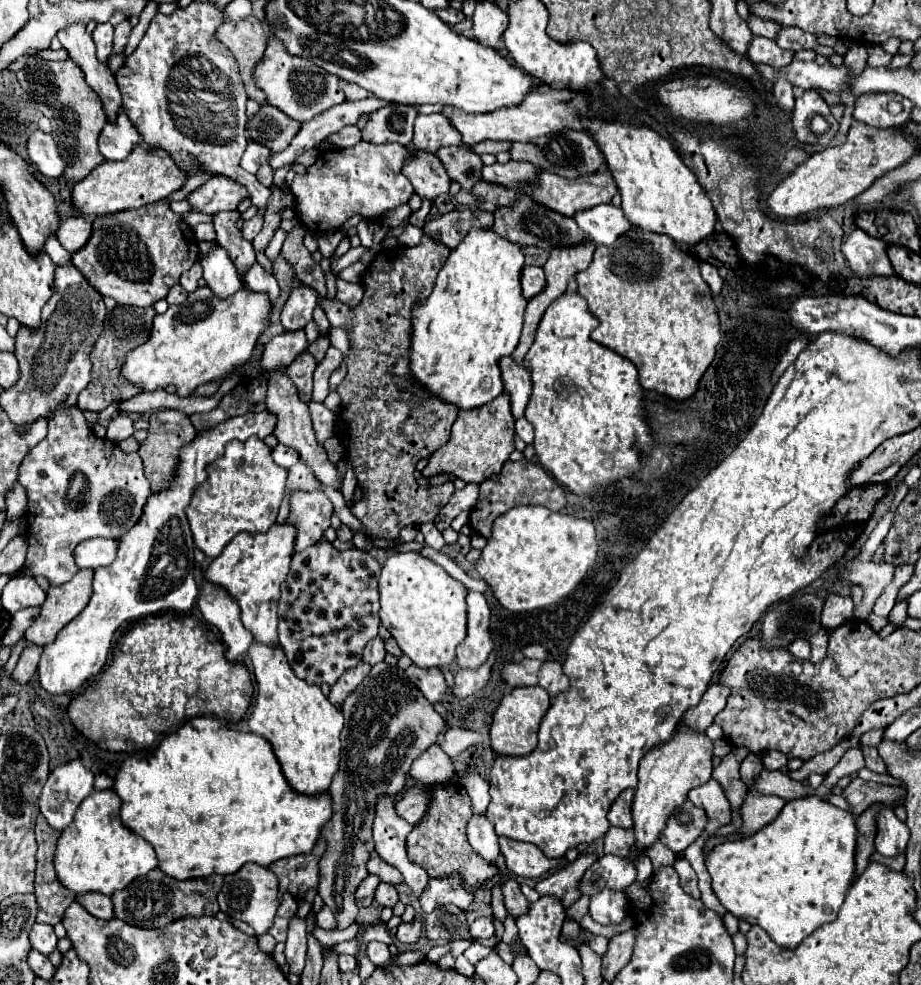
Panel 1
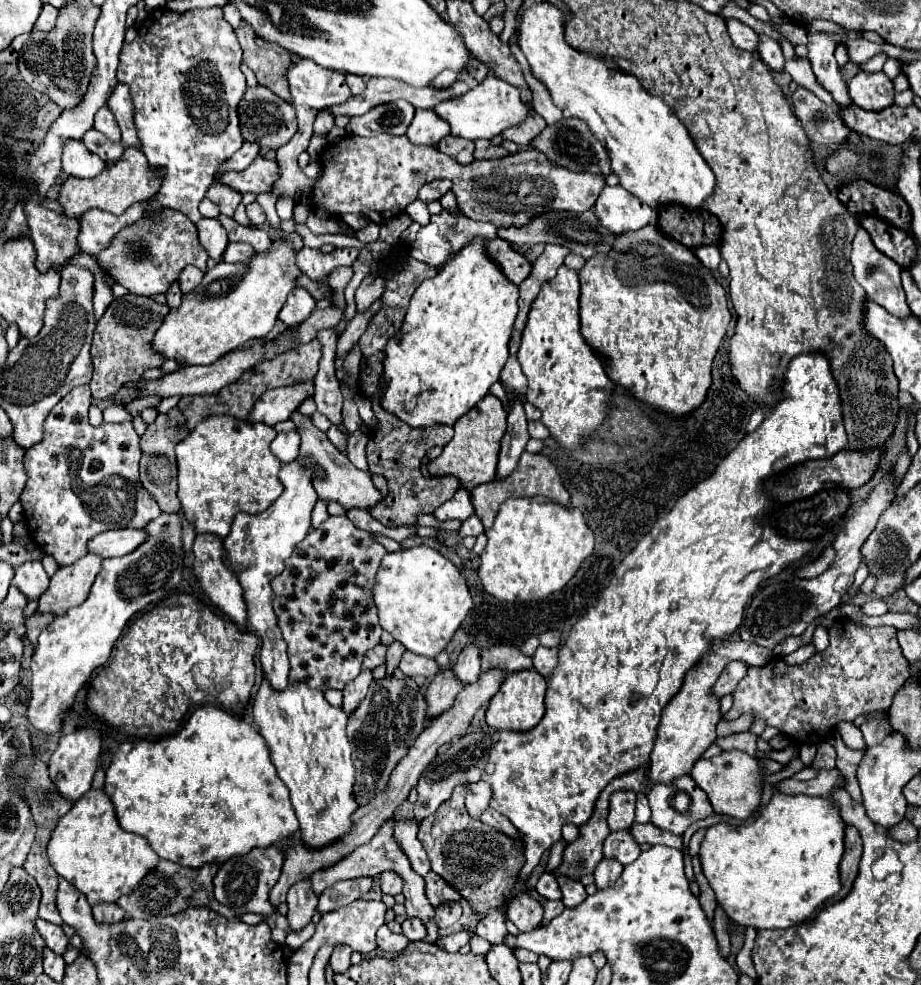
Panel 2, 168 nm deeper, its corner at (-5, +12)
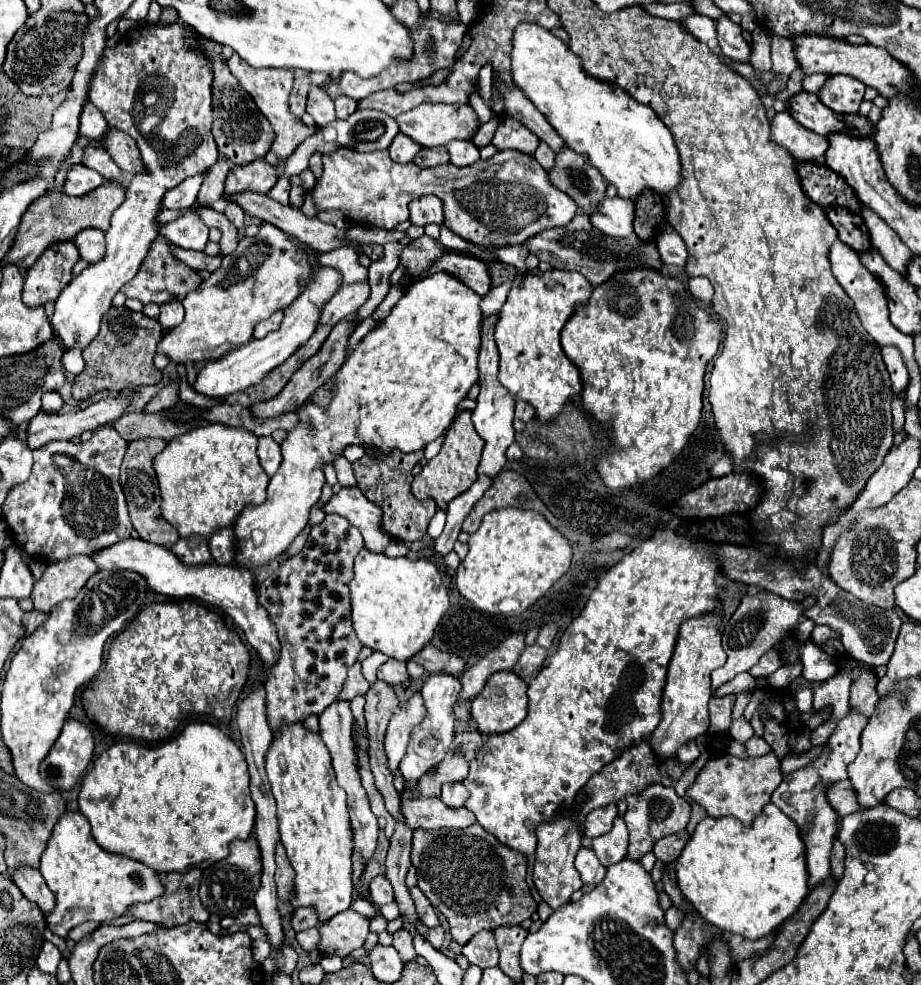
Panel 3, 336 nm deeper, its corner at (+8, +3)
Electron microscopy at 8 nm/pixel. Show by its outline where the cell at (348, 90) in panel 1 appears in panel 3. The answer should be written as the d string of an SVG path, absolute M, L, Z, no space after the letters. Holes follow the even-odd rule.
M340 98L334 102L336 104L336 116L340 120L346 120L354 110L356 110L356 104L352 100L346 100L346 98Z

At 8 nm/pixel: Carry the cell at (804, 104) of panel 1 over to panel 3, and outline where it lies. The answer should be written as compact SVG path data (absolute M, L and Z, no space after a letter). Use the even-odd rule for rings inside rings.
M786 110L776 114L772 120L772 140L786 148L798 162L818 162L828 148L828 140L824 136L818 136L816 132L802 128Z

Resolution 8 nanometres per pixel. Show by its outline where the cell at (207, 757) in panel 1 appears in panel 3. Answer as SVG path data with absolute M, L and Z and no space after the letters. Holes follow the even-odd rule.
M190 722L178 738L168 740L164 744L144 746L144 744L132 744L132 742L118 742L118 744L110 746L108 750L104 750L94 760L92 770L82 778L80 792L78 792L78 808L88 818L96 844L100 848L104 848L106 852L128 856L132 860L138 860L138 862L150 866L156 872L164 872L164 874L168 874L168 872L186 872L192 866L198 866L202 862L218 862L218 860L226 858L230 854L228 846L230 846L232 840L236 840L236 838L246 840L252 834L252 828L254 828L254 802L250 798L248 782L250 782L248 766L246 766L246 758L242 756L240 748L220 728L216 728L208 722Z

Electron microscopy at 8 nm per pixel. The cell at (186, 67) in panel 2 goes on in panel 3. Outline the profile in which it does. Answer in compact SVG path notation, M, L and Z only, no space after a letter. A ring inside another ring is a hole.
M170 24L170 26L136 26L134 30L126 32L116 48L106 48L100 60L100 66L94 70L92 82L90 82L90 102L96 104L96 108L104 114L110 128L122 130L130 134L140 152L142 160L146 164L146 174L134 174L130 186L126 188L124 202L116 208L116 212L110 218L110 228L106 232L106 256L86 268L82 274L78 274L58 296L54 302L54 314L50 318L52 332L58 340L58 346L66 352L74 346L84 350L100 330L100 320L112 306L114 294L138 272L150 242L158 236L158 224L154 222L154 216L160 210L162 196L178 186L182 180L202 174L214 160L218 160L218 150L212 138L212 92L210 92L210 64L202 56L198 56L198 50L190 50L190 44L198 44L198 36L190 32L184 24Z

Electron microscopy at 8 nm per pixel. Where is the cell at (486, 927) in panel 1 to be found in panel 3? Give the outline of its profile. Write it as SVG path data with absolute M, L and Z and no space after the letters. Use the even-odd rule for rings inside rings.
M482 930L478 932L478 936L474 936L464 948L462 954L468 958L470 964L484 968L496 966L498 964L498 948L496 948L496 940L494 934L490 930Z

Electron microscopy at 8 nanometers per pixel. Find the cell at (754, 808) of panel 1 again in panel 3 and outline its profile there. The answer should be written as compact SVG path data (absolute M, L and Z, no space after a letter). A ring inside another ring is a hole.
M842 780L838 784L832 784L826 790L826 796L840 816L848 816L848 814L860 810L858 800L856 800L856 792L854 792L850 780Z

